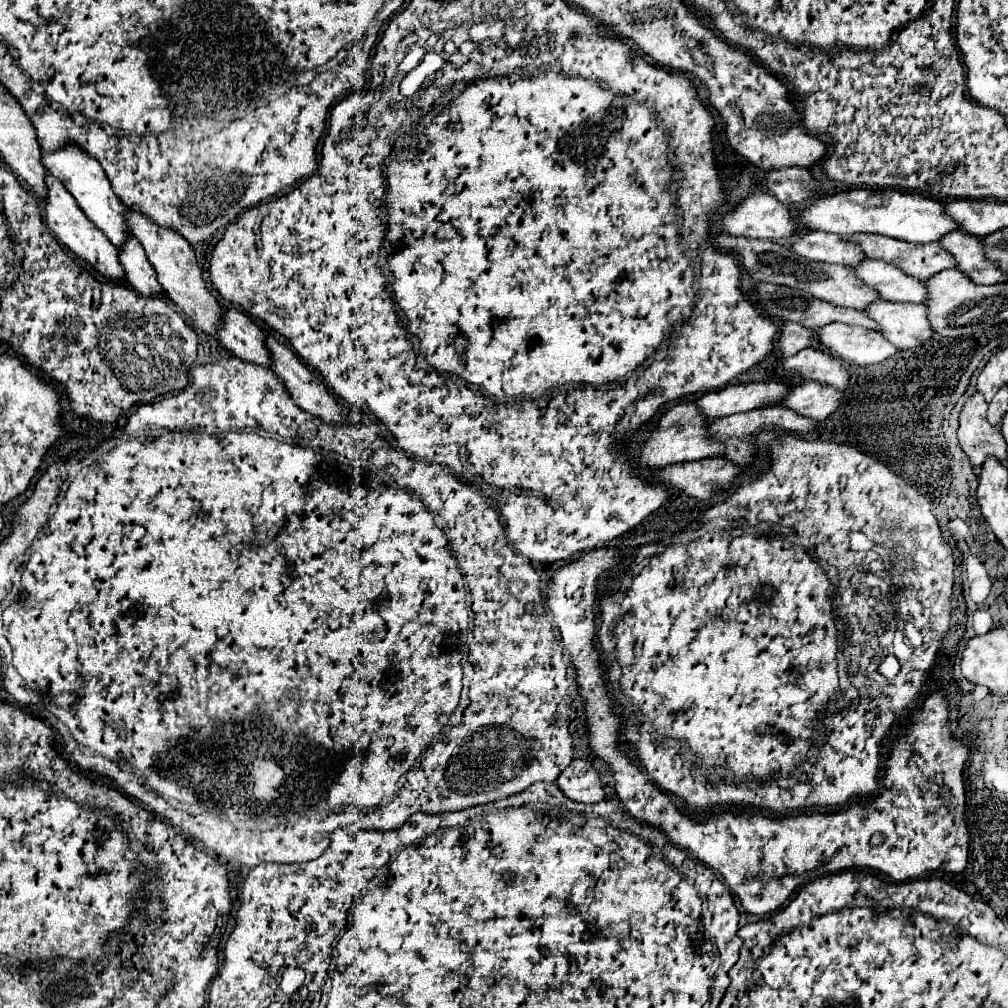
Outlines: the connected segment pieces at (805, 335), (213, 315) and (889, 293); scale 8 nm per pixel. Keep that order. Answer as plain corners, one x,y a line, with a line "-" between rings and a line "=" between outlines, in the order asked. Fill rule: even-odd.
787,321
787,323
781,325
777,347
779,347
783,357
789,357
789,355
795,355
797,351
809,347
811,345
811,337
813,337
813,333
809,329
=
127,207
127,213
129,213
127,223
131,223
131,233
143,243
145,253
147,253
153,269
157,271
157,281
161,283
161,287
165,289
169,299
191,319
191,323
195,327
199,327
201,331
215,337
215,323
221,319
221,305
211,295
211,291
207,289
207,285
201,277
201,269
197,265
193,247
175,229
159,227
157,223
147,219
147,215
143,215
141,211
=
863,259
863,263
851,267
851,271
855,271
855,275
859,275
859,279
867,283
867,287
877,291
879,299
911,303
925,301
925,285
889,263

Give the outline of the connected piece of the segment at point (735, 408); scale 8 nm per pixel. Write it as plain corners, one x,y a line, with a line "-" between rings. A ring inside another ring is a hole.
737,383
727,385
725,389
703,393
695,405
707,419
725,417
733,413
743,413
751,409
759,409
763,405
775,403
783,399
787,393
787,385
783,383

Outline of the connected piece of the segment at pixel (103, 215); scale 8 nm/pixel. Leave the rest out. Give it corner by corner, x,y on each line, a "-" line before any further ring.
67,143
67,147
59,147
59,151
43,151
41,147
41,159
47,171
55,175
65,185
65,189
77,199
83,213
109,237
115,247
119,247
129,231
129,227
125,225
125,205
111,191
109,179
99,167
99,161
91,159
91,155
87,155
85,151
79,151
79,147
71,147
71,143

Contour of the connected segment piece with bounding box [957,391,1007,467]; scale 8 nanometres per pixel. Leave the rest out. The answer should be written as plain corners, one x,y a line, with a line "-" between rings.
975,391
963,405
959,415
959,445
975,467
981,467
987,455
1005,461
1005,439
999,425
987,421
987,401

